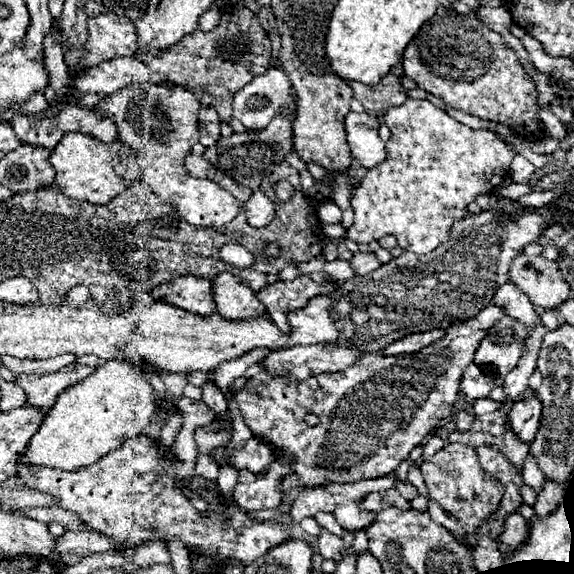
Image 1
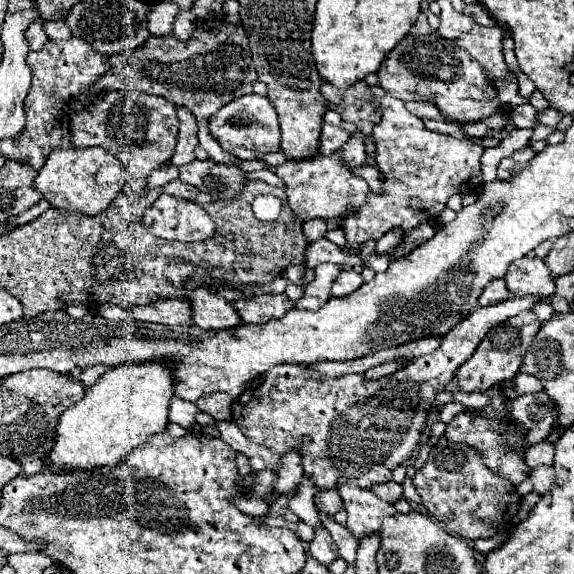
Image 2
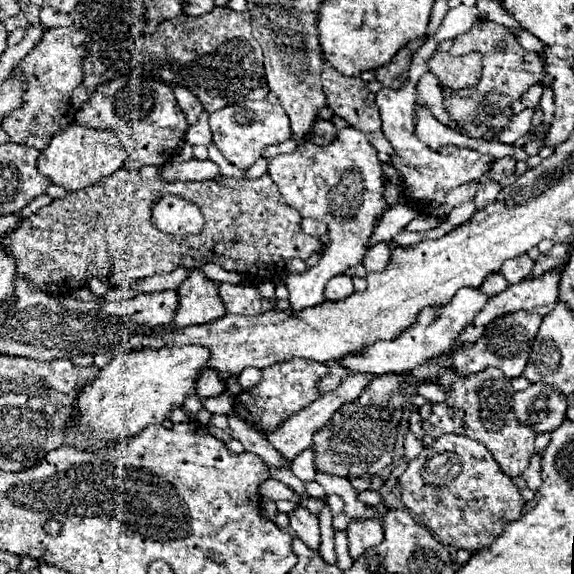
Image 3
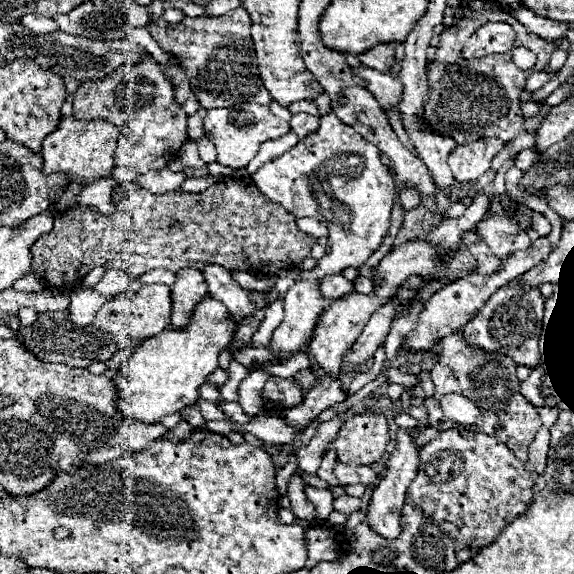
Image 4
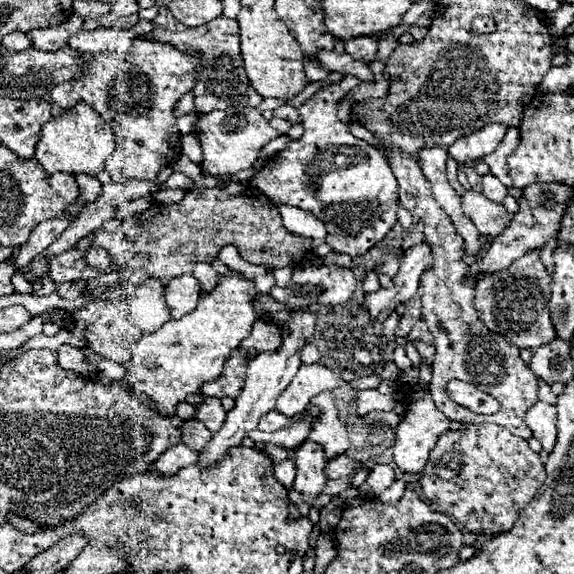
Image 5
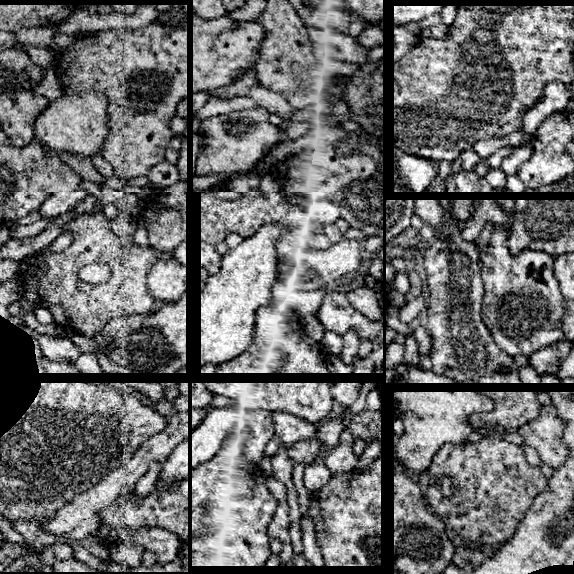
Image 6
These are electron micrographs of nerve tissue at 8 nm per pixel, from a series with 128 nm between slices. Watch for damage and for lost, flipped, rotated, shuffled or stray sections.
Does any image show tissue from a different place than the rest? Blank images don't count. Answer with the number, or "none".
none

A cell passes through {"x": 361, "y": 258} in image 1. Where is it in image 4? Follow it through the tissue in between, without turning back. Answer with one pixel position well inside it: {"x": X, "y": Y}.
{"x": 335, "y": 287}

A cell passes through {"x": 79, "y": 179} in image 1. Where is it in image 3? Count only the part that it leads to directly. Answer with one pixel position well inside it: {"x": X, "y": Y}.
{"x": 78, "y": 159}

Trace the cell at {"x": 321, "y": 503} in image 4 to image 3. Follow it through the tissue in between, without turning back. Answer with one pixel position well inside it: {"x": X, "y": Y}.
{"x": 271, "y": 489}

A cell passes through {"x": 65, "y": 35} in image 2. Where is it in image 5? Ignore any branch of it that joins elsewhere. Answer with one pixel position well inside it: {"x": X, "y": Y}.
{"x": 19, "y": 42}

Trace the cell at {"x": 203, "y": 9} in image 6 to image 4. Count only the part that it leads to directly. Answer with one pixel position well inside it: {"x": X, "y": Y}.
{"x": 220, "y": 6}

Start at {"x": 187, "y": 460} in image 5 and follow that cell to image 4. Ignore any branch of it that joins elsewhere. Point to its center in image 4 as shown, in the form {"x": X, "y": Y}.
{"x": 183, "y": 428}

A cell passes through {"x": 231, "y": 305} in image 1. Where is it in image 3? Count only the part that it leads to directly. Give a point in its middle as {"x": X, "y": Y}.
{"x": 200, "y": 303}

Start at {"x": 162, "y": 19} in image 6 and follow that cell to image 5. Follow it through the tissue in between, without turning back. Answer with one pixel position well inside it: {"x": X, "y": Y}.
{"x": 222, "y": 82}

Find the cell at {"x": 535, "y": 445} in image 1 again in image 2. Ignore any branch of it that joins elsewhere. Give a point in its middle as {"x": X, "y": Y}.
{"x": 561, "y": 357}

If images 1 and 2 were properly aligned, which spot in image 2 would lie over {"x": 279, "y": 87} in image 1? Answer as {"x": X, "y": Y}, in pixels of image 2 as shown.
{"x": 259, "y": 107}

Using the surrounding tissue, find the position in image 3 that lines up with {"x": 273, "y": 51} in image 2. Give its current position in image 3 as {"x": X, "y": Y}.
{"x": 279, "y": 50}

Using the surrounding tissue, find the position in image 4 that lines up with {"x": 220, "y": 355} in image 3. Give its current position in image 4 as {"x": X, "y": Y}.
{"x": 224, "y": 357}

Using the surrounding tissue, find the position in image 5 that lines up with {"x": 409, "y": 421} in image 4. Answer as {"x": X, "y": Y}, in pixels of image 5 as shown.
{"x": 417, "y": 416}

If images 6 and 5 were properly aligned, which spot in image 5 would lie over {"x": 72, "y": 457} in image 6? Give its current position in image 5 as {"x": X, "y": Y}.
{"x": 87, "y": 468}

